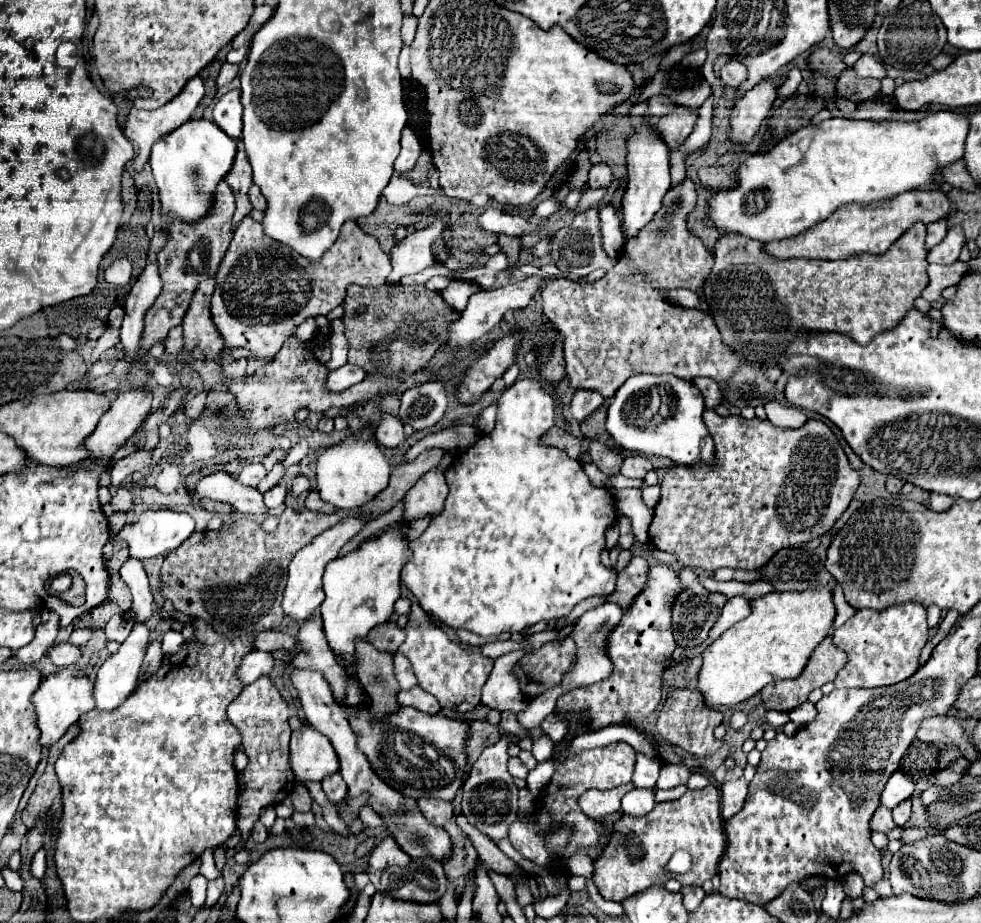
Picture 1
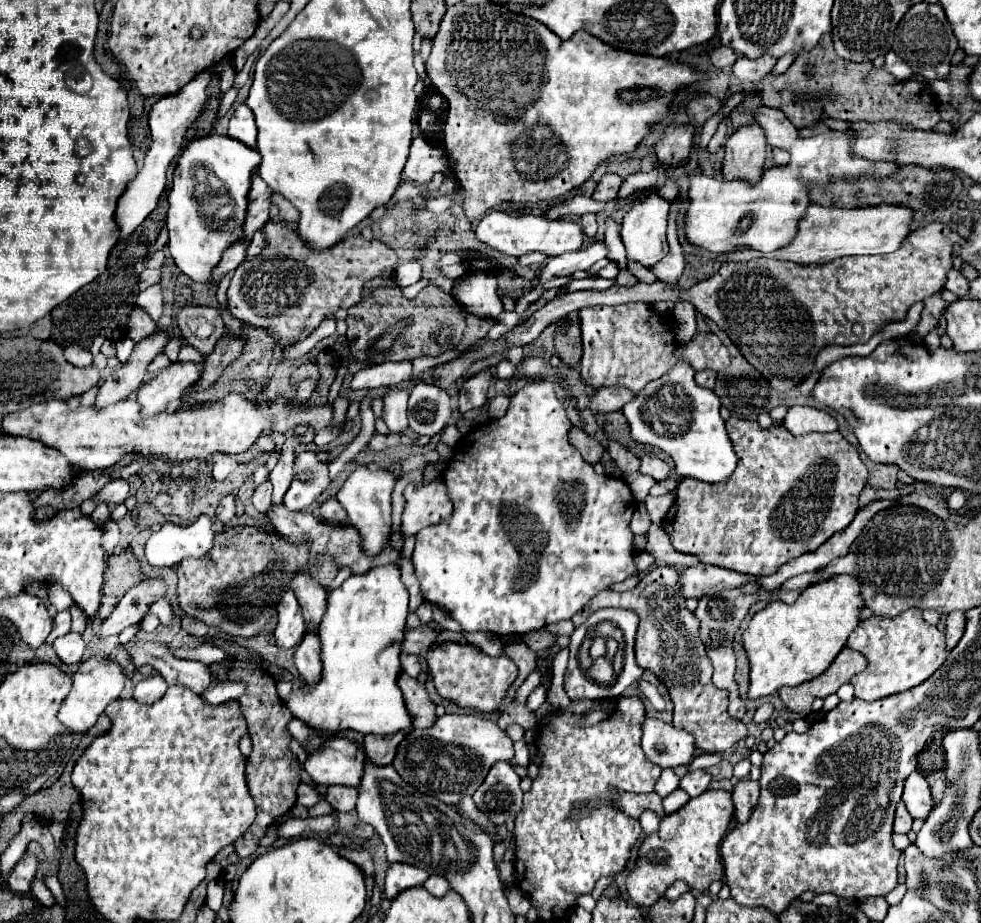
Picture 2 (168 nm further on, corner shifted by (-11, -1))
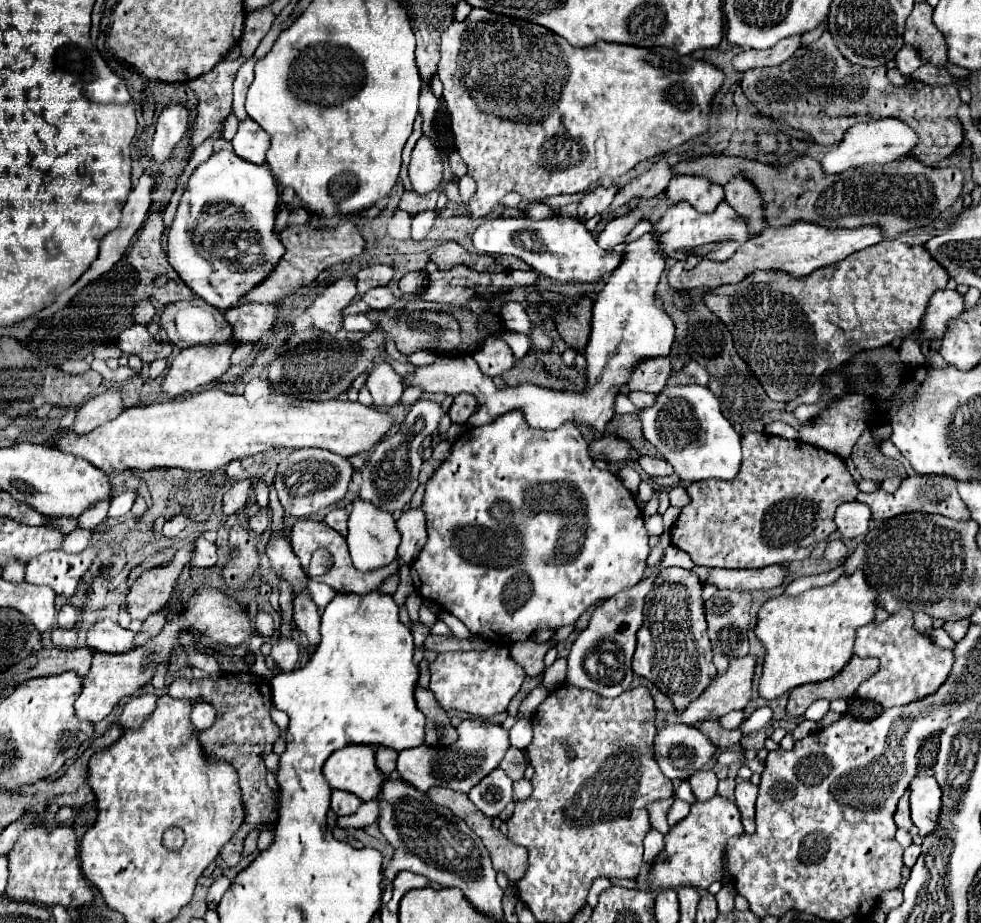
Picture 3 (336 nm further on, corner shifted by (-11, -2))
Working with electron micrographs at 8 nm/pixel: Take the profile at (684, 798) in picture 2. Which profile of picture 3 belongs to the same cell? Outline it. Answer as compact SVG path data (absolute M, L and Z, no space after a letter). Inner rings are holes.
M675 799L673 807L671 807L671 811L669 811L669 825L671 825L671 827L677 825L681 819L687 817L687 813L689 813L689 803Z

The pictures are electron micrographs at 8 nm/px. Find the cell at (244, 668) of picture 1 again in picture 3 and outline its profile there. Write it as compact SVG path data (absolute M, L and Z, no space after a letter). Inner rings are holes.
M193 703L193 709L191 709L191 723L195 729L205 729L205 727L211 727L215 719L215 709L209 705L209 703Z

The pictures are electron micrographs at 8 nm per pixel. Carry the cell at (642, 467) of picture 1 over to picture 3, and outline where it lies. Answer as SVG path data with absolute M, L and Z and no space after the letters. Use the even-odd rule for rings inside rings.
M641 455L637 461L639 461L641 469L645 471L645 475L649 475L649 477L665 477L665 475L671 475L673 473L671 463L667 463L663 457Z

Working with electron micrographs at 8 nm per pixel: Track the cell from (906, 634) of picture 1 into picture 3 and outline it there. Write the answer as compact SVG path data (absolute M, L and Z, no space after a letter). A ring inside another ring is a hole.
M901 609L893 613L883 623L869 623L863 625L855 639L855 655L857 657L877 657L881 667L877 675L869 677L859 685L857 695L863 699L871 699L881 703L883 707L907 705L927 695L933 695L951 675L953 667L953 651L941 649L935 641L927 635L921 635L913 629L913 613L909 609Z

